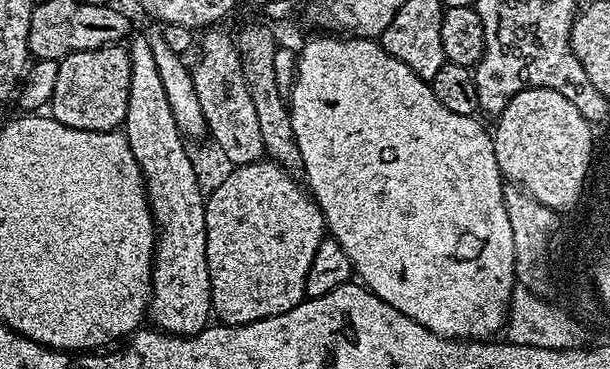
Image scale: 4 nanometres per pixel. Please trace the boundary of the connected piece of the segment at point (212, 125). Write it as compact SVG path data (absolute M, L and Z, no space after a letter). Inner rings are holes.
M211 28L202 33L201 52L197 64L194 63L192 74L199 104L204 112L208 135L212 136L224 158L234 167L254 164L265 153L260 125L248 93L247 82L243 79L241 59L234 39Z

